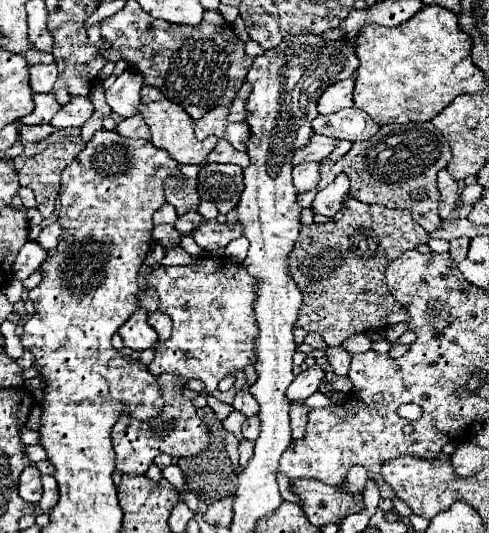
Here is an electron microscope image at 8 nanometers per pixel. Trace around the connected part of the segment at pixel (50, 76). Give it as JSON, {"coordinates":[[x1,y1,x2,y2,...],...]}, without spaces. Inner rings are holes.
{"coordinates":[[56,63,30,67,30,85,32,85,32,93,50,93,52,87,54,87,54,83,56,83,56,77,58,77]]}

